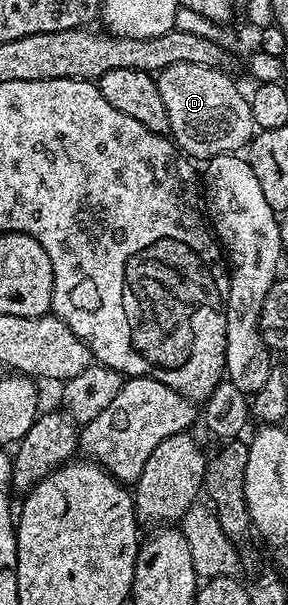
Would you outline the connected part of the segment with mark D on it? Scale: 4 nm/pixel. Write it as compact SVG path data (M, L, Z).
M173 64L157 75L161 100L169 112L169 134L176 146L192 160L210 160L219 154L234 154L250 143L257 127L253 120L251 104L246 93L235 87L235 82L222 69L205 64Z

